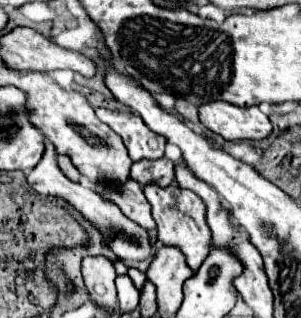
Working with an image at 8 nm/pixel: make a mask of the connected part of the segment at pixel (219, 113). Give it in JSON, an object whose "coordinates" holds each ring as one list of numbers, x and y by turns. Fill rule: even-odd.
{"coordinates":[[223,100,203,104,199,120,225,140,263,140,273,130,271,120,257,106,239,108]]}

